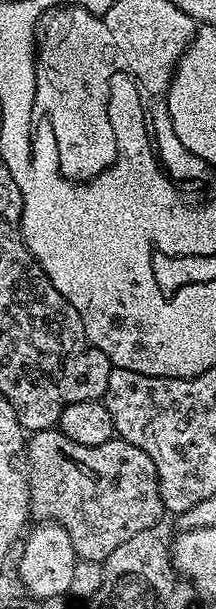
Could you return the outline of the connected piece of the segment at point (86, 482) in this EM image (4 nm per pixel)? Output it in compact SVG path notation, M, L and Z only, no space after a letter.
M60 429L35 430L27 438L27 477L29 479L29 512L38 523L55 522L62 526L71 536L71 544L75 548L78 559L83 562L99 562L104 564L119 548L119 544L127 544L131 536L139 536L144 530L152 531L167 511L161 499L161 489L157 483L157 469L143 452L143 448L135 448L135 444L125 442L122 438L113 437L107 444L84 446L75 444Z

